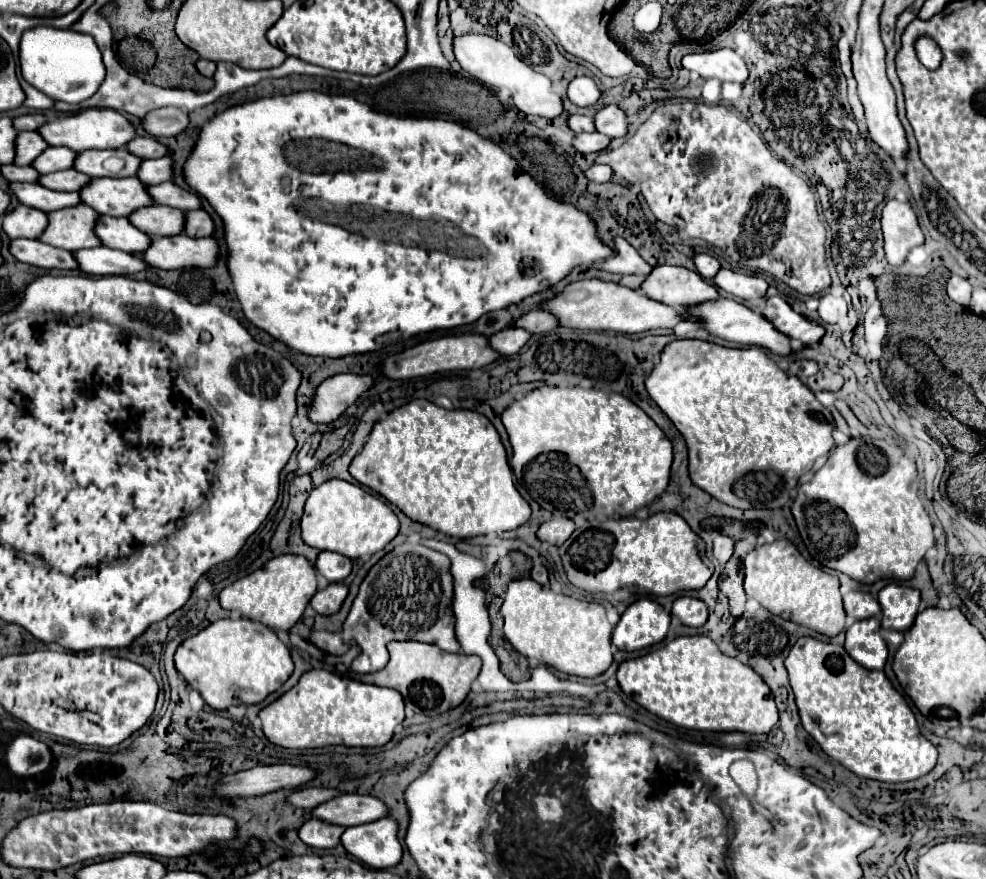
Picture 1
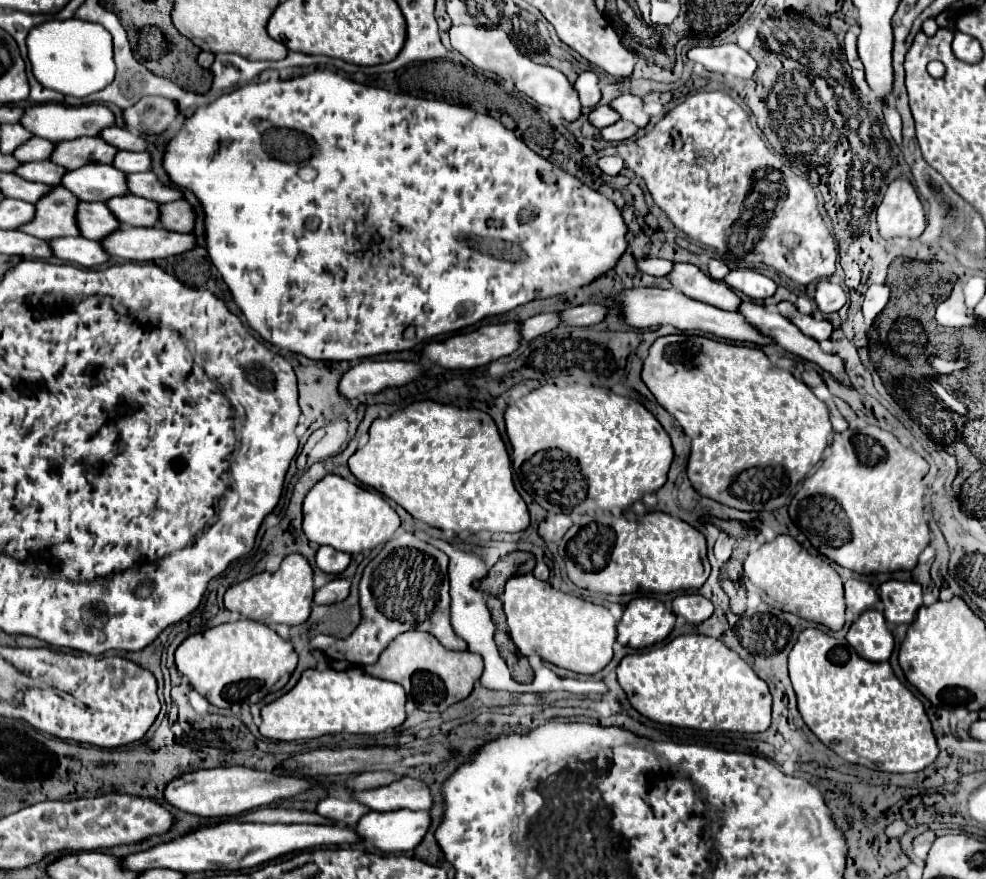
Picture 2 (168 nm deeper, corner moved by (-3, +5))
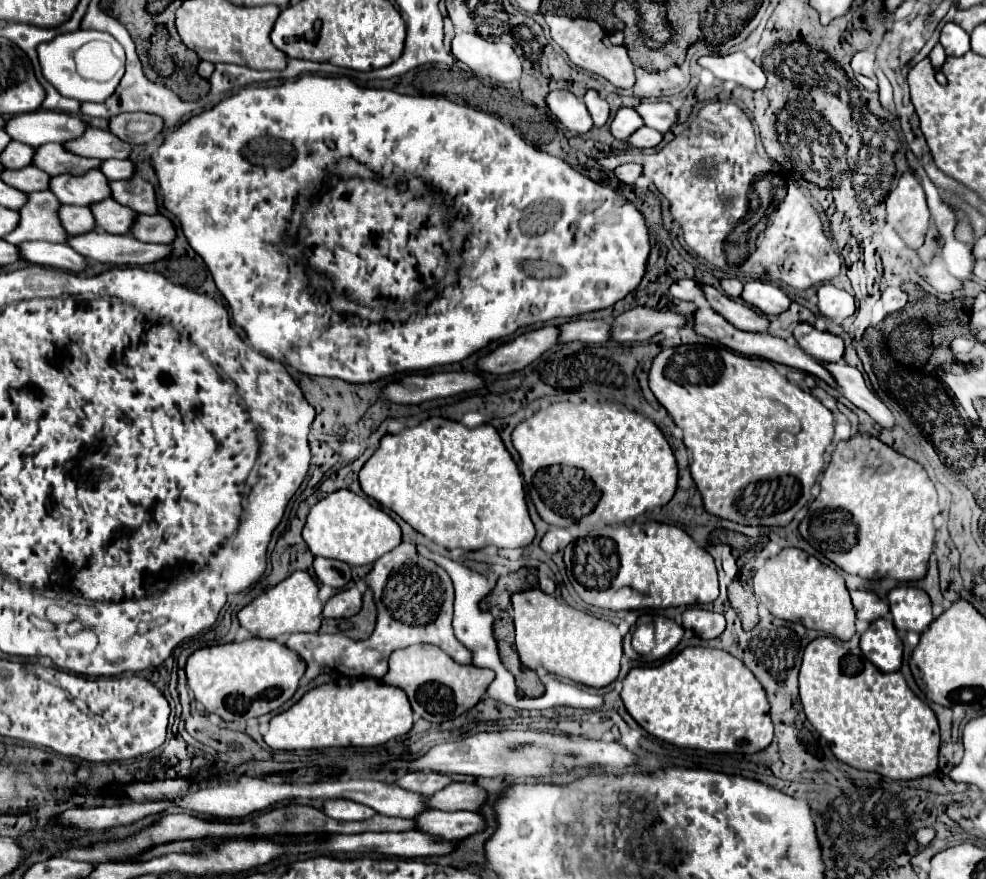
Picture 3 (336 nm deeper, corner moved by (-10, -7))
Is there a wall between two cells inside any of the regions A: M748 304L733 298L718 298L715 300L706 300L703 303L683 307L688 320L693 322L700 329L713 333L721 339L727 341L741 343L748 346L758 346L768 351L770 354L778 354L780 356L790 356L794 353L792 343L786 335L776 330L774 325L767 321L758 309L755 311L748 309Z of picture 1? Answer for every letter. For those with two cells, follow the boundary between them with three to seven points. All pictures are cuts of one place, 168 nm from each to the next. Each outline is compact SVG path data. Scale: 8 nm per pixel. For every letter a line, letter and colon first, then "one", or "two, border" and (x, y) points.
A: one

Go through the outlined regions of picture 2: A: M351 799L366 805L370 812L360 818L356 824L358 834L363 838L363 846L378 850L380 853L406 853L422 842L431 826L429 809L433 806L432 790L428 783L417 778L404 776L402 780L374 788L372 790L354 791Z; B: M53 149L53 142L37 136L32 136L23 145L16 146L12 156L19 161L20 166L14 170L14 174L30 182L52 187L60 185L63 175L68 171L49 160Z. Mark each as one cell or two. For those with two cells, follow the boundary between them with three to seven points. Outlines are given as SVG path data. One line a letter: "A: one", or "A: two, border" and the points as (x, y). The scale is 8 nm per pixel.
A: two, border (370, 811), (399, 808), (425, 809), (427, 811)
B: two, border (48, 160), (34, 160), (20, 163)

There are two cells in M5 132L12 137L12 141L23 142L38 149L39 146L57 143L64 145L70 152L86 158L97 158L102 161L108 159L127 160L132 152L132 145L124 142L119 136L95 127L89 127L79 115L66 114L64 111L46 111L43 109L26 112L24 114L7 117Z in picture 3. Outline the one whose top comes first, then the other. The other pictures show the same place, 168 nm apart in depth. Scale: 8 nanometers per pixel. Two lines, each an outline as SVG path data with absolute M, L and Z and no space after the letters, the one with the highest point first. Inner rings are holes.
M43 109L7 117L5 132L12 141L23 142L38 149L39 146L77 141L89 125L79 115L66 114L64 111Z
M88 127L86 132L77 138L77 141L70 141L64 144L70 152L77 156L86 158L97 158L102 161L108 159L127 160L132 152L132 145L124 142L119 136L95 127Z

